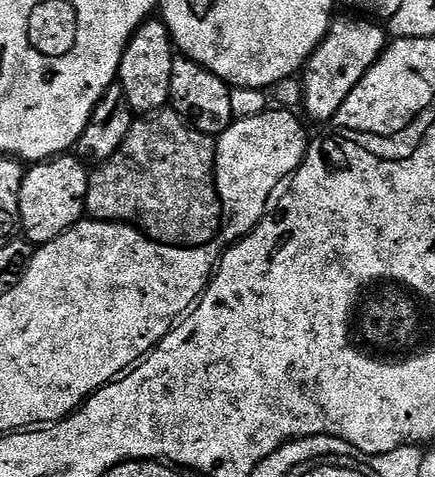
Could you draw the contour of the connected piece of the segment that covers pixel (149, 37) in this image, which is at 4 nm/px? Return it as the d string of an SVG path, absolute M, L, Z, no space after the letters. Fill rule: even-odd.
M150 17L130 39L123 53L119 82L131 109L138 116L152 115L169 102L171 93L171 65L175 58L173 39L160 18Z

